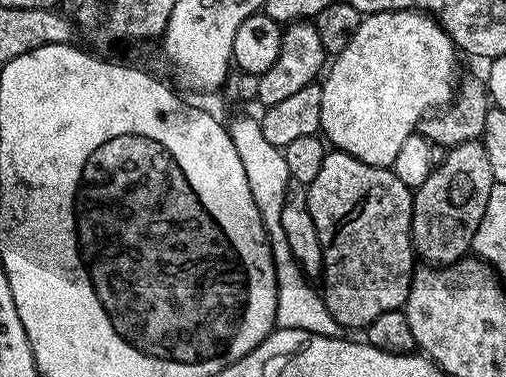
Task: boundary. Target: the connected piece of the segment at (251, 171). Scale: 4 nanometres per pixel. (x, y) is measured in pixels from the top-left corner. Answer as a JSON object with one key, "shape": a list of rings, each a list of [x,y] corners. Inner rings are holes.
{"shape":[[[255,117],[236,118],[232,123],[227,123],[226,129],[232,138],[234,148],[238,148],[238,160],[242,160],[242,168],[246,171],[246,184],[250,184],[250,196],[254,196],[254,204],[258,208],[272,249],[272,259],[276,265],[277,327],[281,330],[314,332],[318,336],[331,338],[345,337],[344,327],[338,324],[338,320],[334,320],[334,316],[330,316],[323,297],[308,287],[309,279],[305,277],[299,263],[290,252],[289,241],[286,240],[285,229],[282,228],[283,200],[290,181],[283,149],[266,141],[266,136],[262,136],[262,128]]]}

